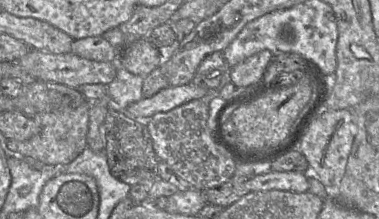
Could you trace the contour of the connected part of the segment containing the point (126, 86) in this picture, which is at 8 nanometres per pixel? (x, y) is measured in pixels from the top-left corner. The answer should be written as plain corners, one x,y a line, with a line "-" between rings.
117,64
116,77
107,85
107,96
112,105
125,111
130,104
141,100
143,81
142,76
135,75

